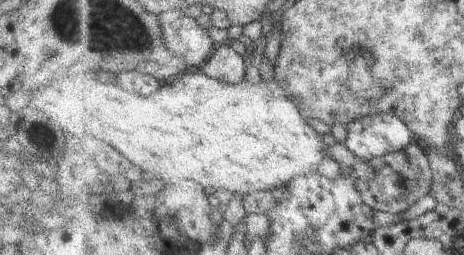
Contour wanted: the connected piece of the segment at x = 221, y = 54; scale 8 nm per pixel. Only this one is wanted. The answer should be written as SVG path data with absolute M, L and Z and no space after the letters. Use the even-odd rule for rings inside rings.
M218 45L201 70L209 77L228 84L247 80L248 58L244 58L233 45Z

